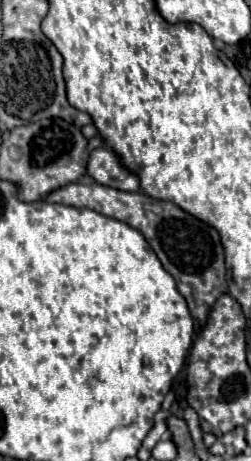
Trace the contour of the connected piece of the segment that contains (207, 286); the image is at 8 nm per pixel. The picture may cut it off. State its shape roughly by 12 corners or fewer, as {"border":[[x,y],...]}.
{"border":[[94,181],[46,203],[136,227],[198,325],[228,293],[218,233],[170,201]]}

